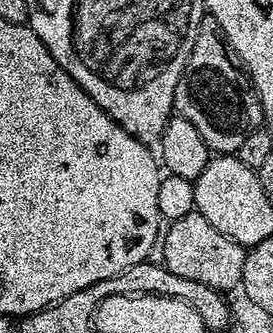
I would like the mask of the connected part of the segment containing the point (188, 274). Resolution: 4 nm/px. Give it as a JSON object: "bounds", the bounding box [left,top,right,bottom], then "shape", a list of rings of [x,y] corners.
{"bounds":[159,212,246,292],"shape":[[[194,212],[169,222],[159,242],[159,254],[160,250],[160,261],[175,272],[175,276],[183,276],[183,280],[195,280],[195,284],[207,284],[207,288],[222,292],[237,290],[241,286],[246,247],[223,236],[219,228],[207,221],[207,216]]]}

